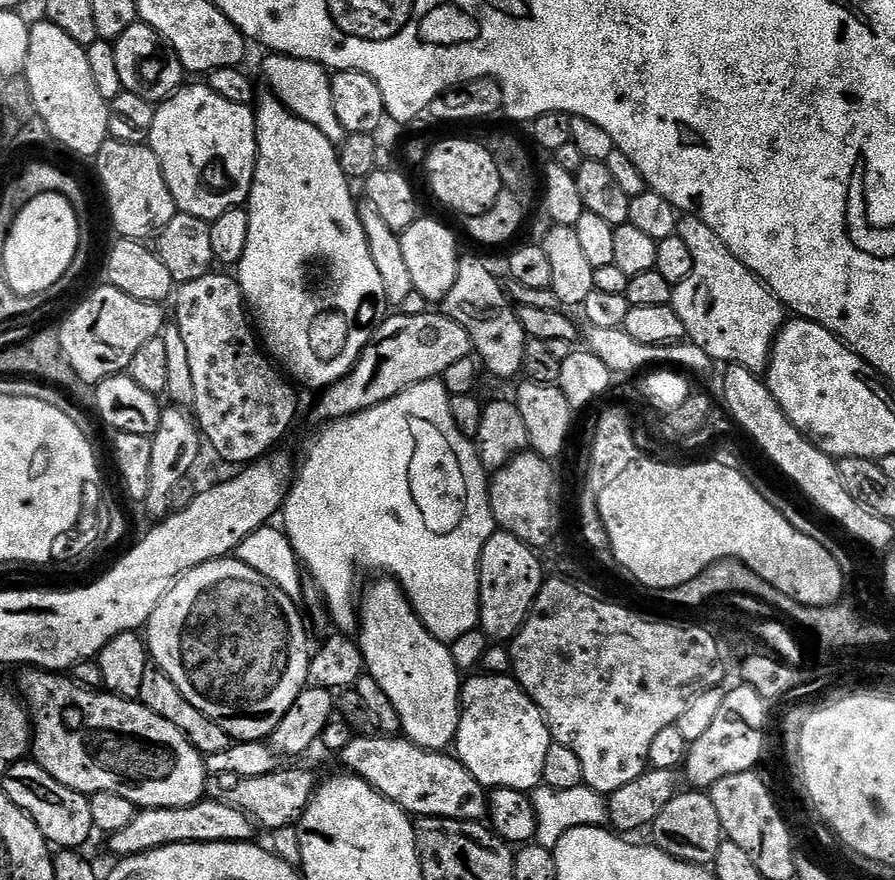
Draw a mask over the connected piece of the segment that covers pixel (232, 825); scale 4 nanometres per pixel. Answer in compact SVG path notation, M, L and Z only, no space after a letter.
M205 798L181 808L146 808L137 811L134 822L111 833L112 852L116 858L137 856L155 848L169 848L172 844L242 844L257 839L258 825L241 808L223 798Z

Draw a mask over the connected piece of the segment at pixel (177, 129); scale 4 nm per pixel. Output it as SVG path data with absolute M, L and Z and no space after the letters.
M207 83L190 84L177 88L167 100L156 108L154 126L150 130L148 144L154 150L154 154L162 166L164 177L166 178L166 186L170 186L170 194L174 198L177 209L211 222L217 220L222 214L226 214L226 210L241 207L252 192L252 179L256 173L256 113L252 108L238 106L238 102L229 102L226 98L222 98L222 94L214 94L214 90L209 88Z

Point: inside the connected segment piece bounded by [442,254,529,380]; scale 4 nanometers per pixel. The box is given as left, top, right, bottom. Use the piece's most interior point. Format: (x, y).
(477, 301)

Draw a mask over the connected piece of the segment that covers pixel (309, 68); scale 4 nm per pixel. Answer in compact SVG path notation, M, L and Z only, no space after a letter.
M268 54L265 57L264 76L272 87L269 89L295 116L310 122L310 126L318 126L318 130L322 130L322 134L326 134L326 138L330 138L332 144L339 146L344 141L346 133L342 122L338 122L338 113L334 111L334 94L330 94L332 82L329 69L293 56Z

